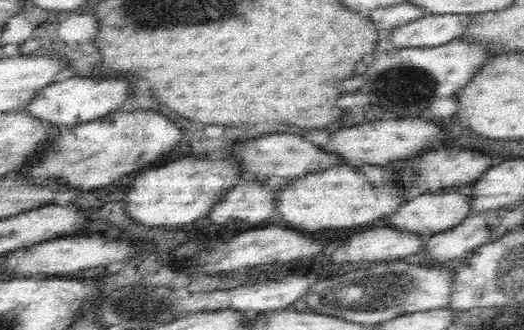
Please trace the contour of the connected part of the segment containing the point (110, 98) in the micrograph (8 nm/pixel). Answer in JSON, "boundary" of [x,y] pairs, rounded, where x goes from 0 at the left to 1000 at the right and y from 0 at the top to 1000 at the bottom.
{"boundary":[[[210,227],[204,239],[143,230],[76,273],[55,306],[55,318],[48,318],[40,333],[80,367],[94,367],[111,385],[109,391],[132,397],[147,379],[200,358],[223,333],[240,327],[239,306],[252,282],[252,270],[254,264],[242,239],[223,239],[219,227]]]}

